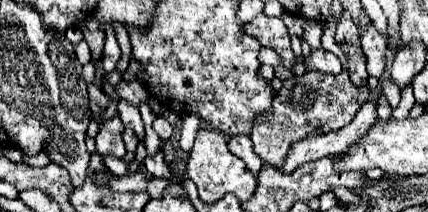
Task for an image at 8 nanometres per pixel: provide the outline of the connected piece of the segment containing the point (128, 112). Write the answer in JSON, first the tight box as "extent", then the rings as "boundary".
{"extent":[117,101,145,141],"boundary":[[[119,101],[117,103],[117,115],[119,119],[123,121],[123,125],[131,127],[135,131],[135,135],[139,137],[139,141],[145,139],[145,125],[143,125],[143,119],[141,119],[141,113],[135,105],[131,105],[129,101]]]}

